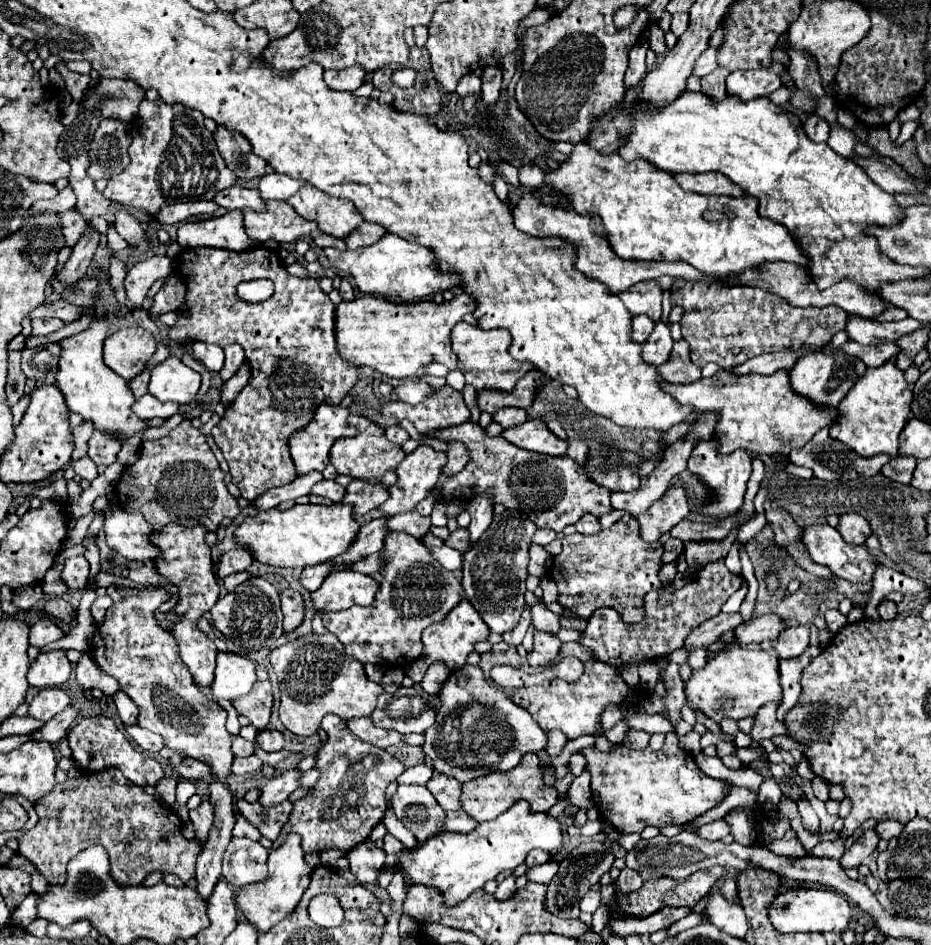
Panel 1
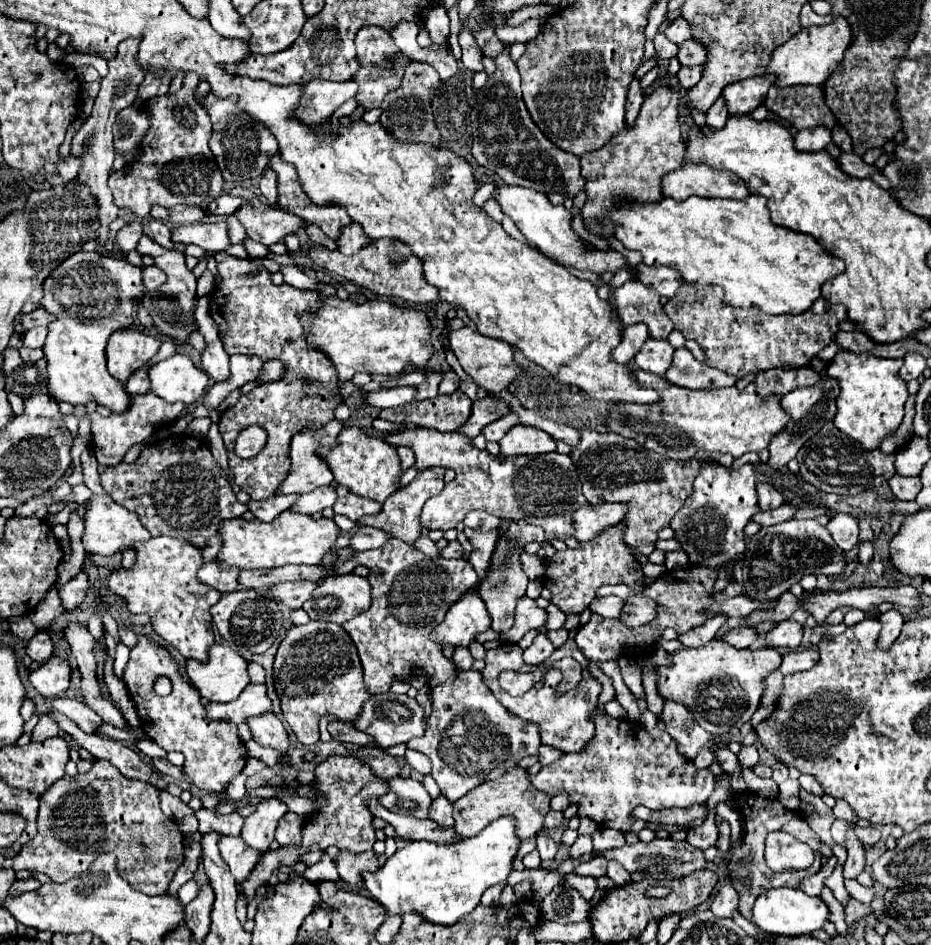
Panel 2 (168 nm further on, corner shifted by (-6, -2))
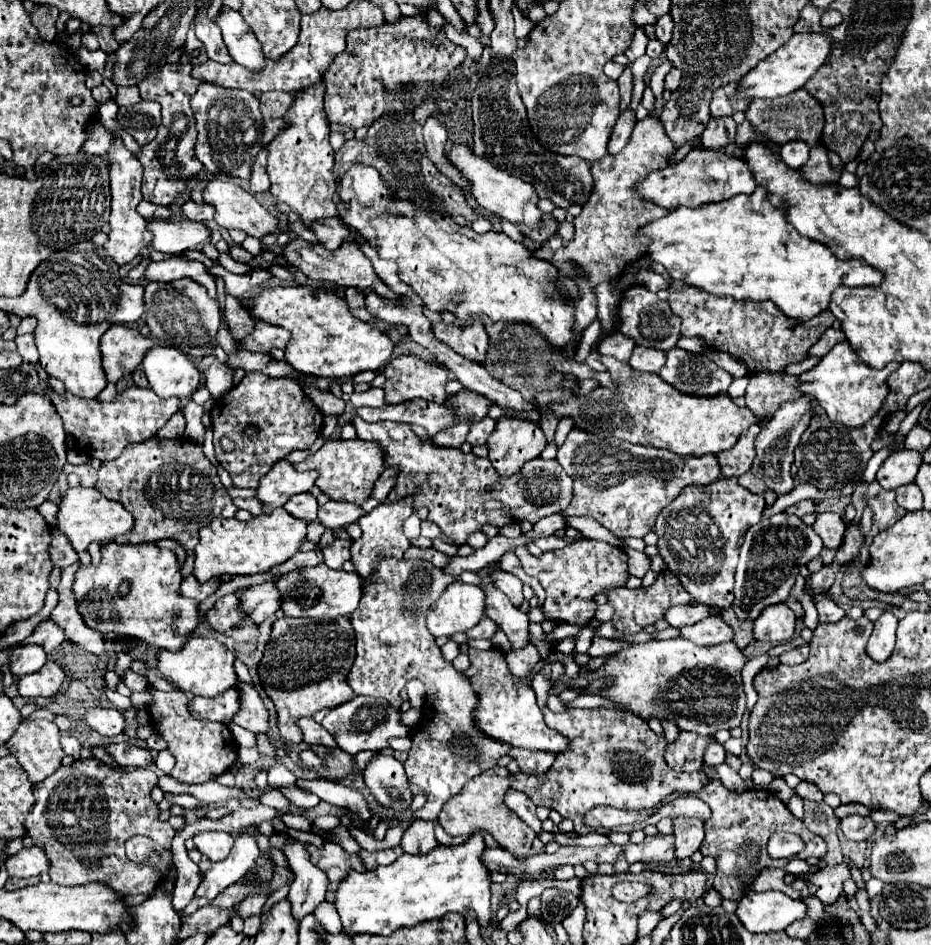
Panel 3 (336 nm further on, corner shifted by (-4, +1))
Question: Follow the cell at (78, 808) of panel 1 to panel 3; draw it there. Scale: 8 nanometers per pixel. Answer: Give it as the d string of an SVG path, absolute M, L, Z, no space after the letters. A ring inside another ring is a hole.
M99 759L75 761L71 767L57 769L45 783L33 787L35 805L25 819L27 835L33 839L33 845L41 847L49 859L51 881L59 885L85 885L91 881L105 883L123 895L151 893L161 881L163 873L153 865L137 865L125 855L125 841L133 835L145 835L157 841L161 847L171 849L171 839L175 829L159 819L159 807L151 799L151 789L157 785L157 775L149 769L131 769L127 773L117 773Z

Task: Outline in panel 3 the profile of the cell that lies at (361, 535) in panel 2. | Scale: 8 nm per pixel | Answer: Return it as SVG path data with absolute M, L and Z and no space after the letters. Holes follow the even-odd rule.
M335 539L331 545L323 547L325 565L331 569L341 569L341 565L349 559L351 543L353 543L351 539Z

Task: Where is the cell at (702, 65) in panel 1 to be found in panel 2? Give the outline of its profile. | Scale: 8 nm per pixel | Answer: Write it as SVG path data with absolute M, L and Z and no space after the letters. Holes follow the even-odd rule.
M693 66L693 68L681 68L679 72L677 72L677 84L681 86L681 88L685 88L685 90L689 90L691 86L695 86L697 82L699 82L699 78L701 78L701 72L703 72L703 66Z

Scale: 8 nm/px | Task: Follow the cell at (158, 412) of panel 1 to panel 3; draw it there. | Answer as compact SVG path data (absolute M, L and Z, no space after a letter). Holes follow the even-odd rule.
M137 385L117 395L115 401L111 403L99 403L95 399L79 399L69 393L65 393L65 397L59 397L51 389L47 389L45 393L55 403L59 417L65 423L65 431L77 439L79 449L87 451L89 457L99 461L117 459L129 443L141 443L153 437L171 419L171 415L175 415L181 409L181 401L177 397L161 399L153 389Z

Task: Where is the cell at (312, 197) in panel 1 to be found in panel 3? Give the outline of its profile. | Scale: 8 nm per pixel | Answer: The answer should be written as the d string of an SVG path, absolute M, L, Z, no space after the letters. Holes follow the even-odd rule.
M323 83L301 89L301 95L297 95L293 107L289 107L289 115L285 115L285 119L289 119L287 131L277 135L277 139L267 145L267 173L271 177L271 195L275 203L285 203L293 211L297 211L307 227L313 221L337 215L337 207L333 201L337 191L337 183L333 179L335 151L331 149L327 139L329 123L323 111L323 93Z

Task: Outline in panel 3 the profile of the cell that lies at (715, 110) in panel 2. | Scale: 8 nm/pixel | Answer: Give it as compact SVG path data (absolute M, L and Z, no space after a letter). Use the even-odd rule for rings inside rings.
M711 117L703 135L701 145L707 149L719 149L735 141L737 123L731 117Z

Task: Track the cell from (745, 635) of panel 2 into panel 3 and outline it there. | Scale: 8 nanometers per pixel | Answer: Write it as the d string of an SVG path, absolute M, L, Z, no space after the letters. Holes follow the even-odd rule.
M709 617L709 619L701 619L689 627L683 627L681 637L707 647L707 645L719 645L725 641L733 641L735 631L721 617Z

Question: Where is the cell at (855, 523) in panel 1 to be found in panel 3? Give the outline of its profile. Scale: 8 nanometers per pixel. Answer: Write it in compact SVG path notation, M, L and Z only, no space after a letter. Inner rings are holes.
M821 513L813 523L813 529L821 535L825 547L839 549L847 531L847 523L837 513Z

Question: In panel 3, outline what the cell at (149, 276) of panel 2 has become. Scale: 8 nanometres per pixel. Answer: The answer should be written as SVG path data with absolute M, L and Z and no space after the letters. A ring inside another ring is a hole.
M181 257L181 259L165 259L165 261L153 261L147 271L145 271L145 279L147 281L175 281L175 279L181 279L181 277L191 277L195 279L197 283L205 285L209 295L214 300L218 300L217 291L215 291L215 279L207 273L205 265L201 261L191 261L187 257Z

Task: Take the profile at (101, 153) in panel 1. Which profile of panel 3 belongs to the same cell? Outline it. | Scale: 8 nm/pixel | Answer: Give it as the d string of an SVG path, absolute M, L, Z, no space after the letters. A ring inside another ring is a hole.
M141 101L133 107L119 107L117 123L127 129L139 145L155 139L161 123L161 105L153 101Z

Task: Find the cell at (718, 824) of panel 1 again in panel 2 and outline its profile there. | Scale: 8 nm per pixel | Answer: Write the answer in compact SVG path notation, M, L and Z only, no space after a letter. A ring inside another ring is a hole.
M707 816L705 822L697 828L687 828L687 842L699 850L707 850L709 846L715 846L717 838L719 838L719 832L713 816Z

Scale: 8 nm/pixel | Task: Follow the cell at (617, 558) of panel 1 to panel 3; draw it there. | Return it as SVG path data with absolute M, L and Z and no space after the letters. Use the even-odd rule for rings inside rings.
M575 539L565 549L547 551L539 557L531 555L527 547L517 547L515 555L519 557L525 573L537 577L543 589L547 591L543 611L551 619L563 619L567 623L589 623L595 613L593 595L605 593L611 587L623 587L629 579L627 553L623 549L595 539Z

